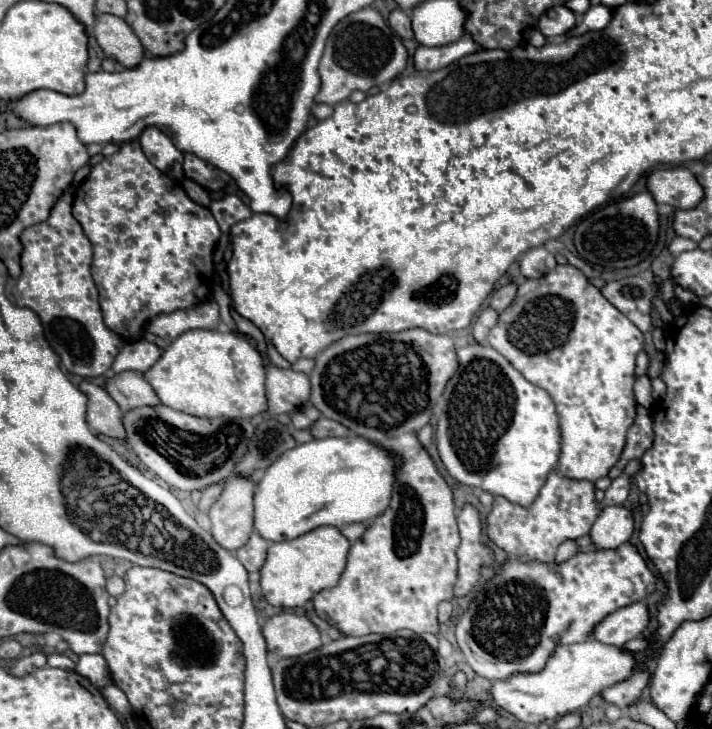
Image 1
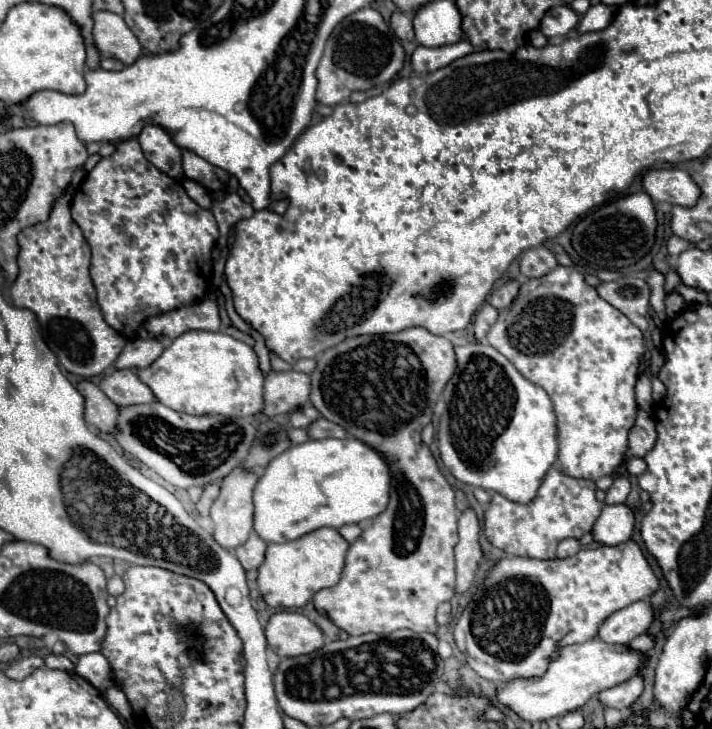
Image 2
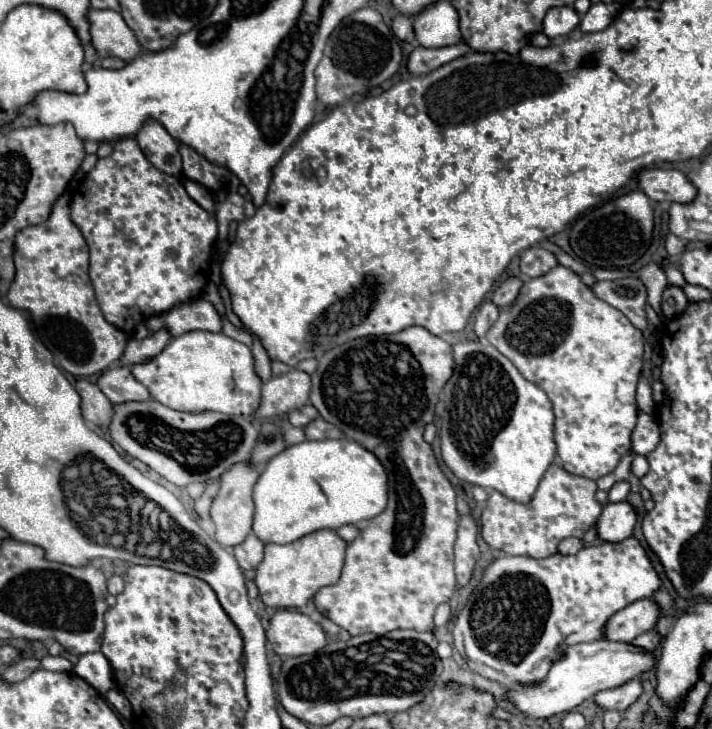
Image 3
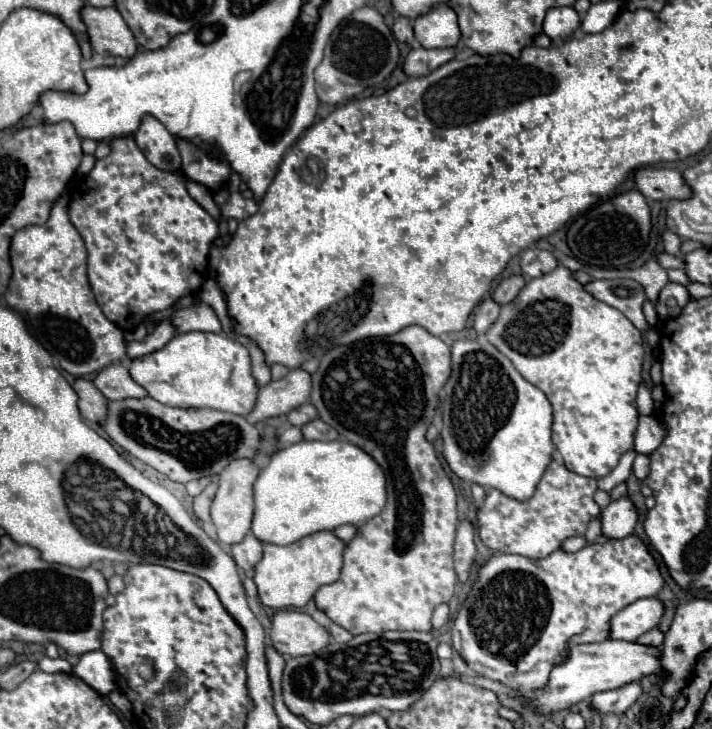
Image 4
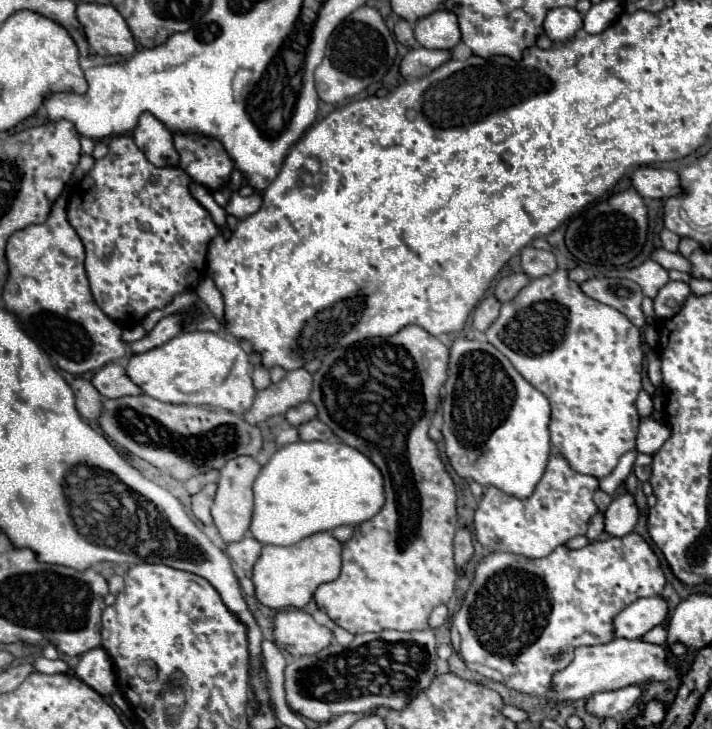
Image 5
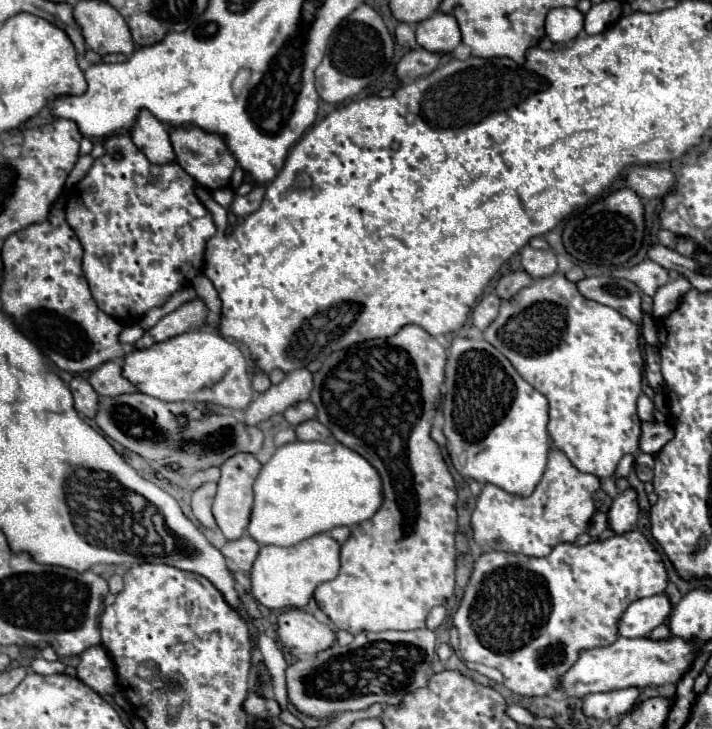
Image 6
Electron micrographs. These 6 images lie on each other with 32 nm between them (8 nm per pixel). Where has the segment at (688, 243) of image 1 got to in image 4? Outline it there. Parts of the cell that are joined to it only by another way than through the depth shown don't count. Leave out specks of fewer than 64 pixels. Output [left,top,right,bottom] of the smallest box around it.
[662,230,680,254]

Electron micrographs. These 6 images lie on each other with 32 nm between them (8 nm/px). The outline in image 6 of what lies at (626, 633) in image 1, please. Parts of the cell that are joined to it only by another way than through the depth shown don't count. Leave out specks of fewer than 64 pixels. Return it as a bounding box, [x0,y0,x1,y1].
[620,594,672,638]

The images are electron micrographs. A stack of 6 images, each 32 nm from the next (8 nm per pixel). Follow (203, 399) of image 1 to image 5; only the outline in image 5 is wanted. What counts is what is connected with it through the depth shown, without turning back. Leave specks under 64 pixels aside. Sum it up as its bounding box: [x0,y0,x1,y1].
[126,330,256,414]

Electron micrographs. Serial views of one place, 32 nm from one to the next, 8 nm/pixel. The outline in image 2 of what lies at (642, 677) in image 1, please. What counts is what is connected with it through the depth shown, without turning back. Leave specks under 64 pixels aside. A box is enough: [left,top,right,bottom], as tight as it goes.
[598,676,642,710]

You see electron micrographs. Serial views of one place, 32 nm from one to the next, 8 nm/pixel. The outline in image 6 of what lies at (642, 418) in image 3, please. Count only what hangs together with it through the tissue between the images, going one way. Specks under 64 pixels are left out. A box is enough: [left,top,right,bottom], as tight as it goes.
[640,422,674,454]

